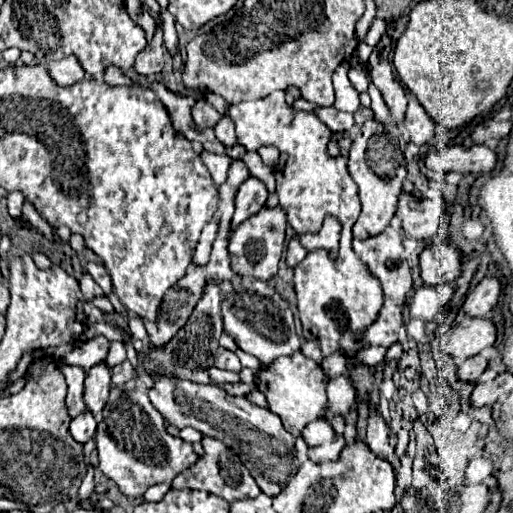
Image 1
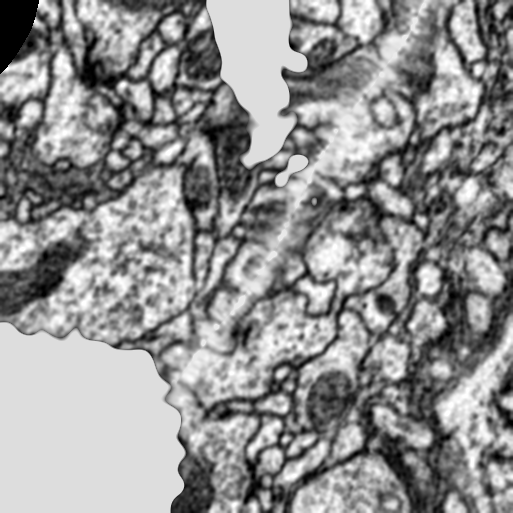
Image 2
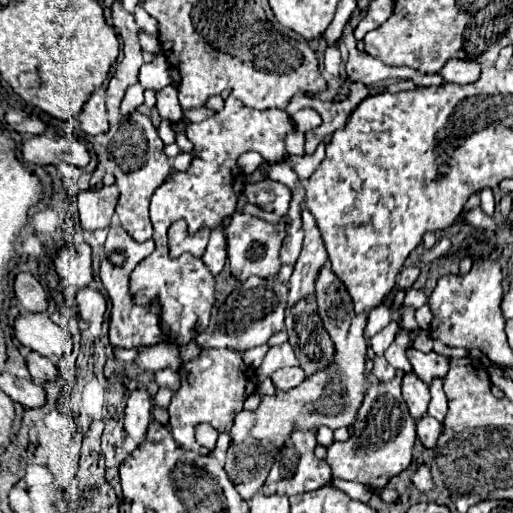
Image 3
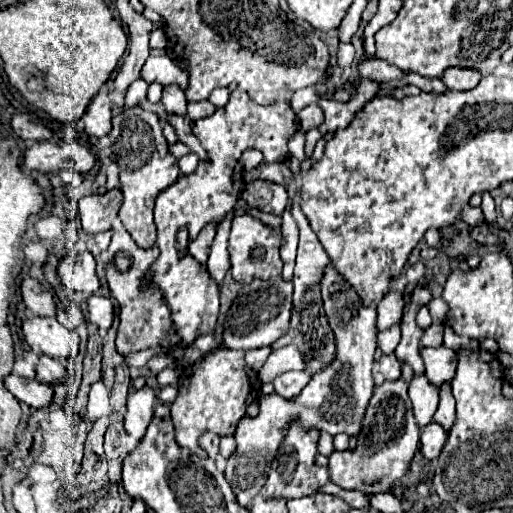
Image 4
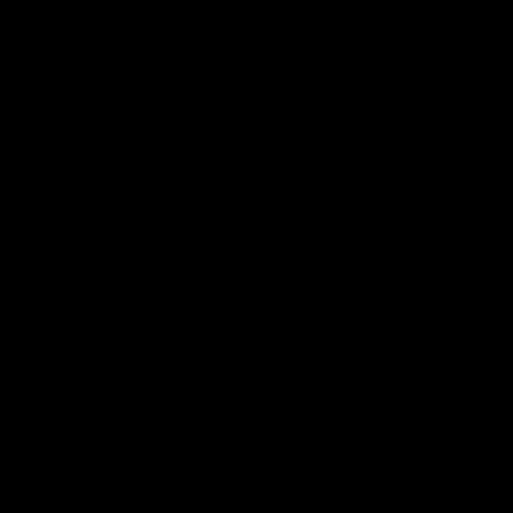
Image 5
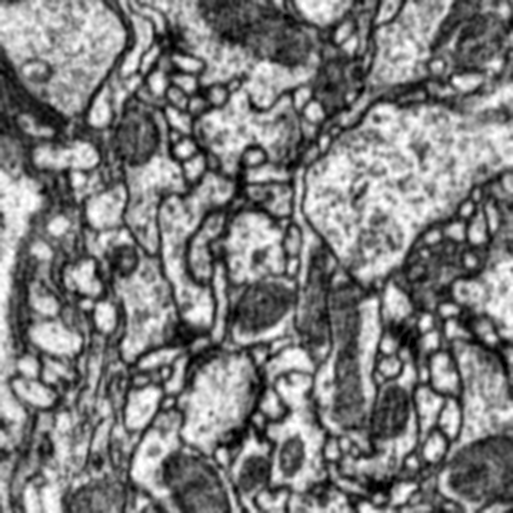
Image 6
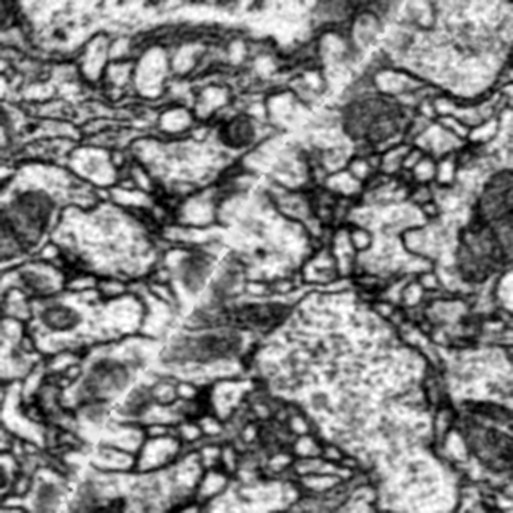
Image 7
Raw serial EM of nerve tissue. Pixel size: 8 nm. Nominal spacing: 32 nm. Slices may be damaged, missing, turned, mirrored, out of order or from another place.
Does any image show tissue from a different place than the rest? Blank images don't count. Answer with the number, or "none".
none

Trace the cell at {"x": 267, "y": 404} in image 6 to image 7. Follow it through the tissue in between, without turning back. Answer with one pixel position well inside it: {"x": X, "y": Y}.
{"x": 109, "y": 288}

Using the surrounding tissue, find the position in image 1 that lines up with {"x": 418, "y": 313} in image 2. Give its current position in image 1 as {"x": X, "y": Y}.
{"x": 424, "y": 271}

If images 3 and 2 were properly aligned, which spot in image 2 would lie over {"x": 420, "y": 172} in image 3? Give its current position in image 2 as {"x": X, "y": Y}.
{"x": 75, "y": 265}

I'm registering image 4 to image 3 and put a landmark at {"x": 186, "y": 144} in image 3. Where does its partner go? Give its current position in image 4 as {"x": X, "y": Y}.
{"x": 190, "y": 142}

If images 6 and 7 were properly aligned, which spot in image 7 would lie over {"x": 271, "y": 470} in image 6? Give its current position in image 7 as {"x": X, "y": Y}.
{"x": 41, "y": 298}

